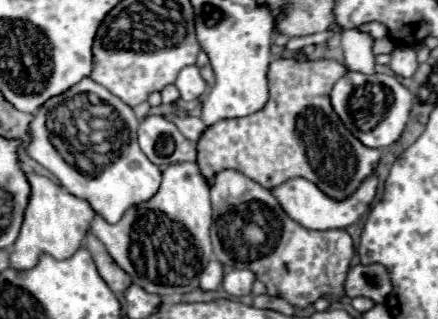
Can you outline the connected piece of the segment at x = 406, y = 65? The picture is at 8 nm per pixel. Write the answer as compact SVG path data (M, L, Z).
M398 46L390 56L392 56L392 60L390 60L390 70L392 70L396 76L410 78L410 76L416 74L418 60L416 60L416 50L414 50L414 48L410 48L410 46Z

